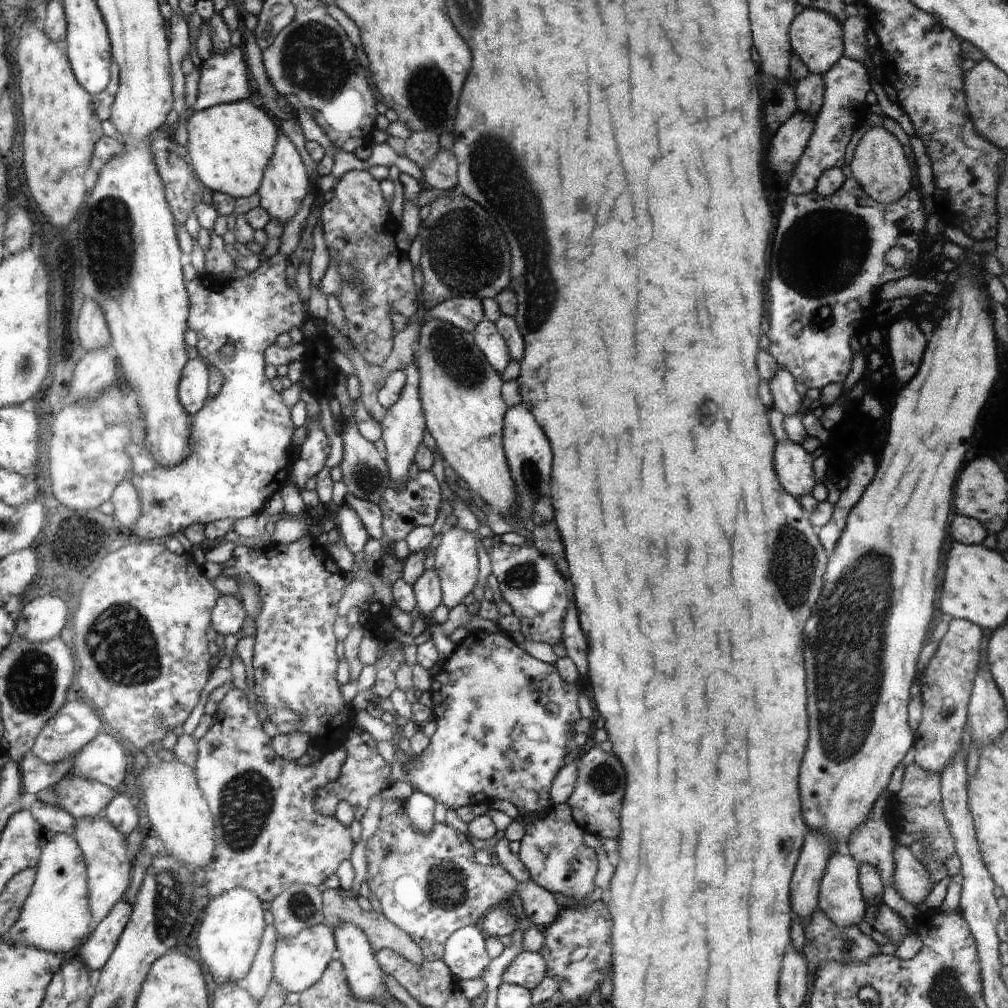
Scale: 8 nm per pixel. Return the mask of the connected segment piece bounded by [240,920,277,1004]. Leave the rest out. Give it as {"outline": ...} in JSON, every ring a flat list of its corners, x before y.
{"outline":[[269,920,268,925,266,925,265,935,261,938,260,950,253,960,249,974,240,982,240,986,246,989,248,994,258,1001,258,1004,261,998,264,998,274,978,272,953,274,952,276,939,276,929]]}

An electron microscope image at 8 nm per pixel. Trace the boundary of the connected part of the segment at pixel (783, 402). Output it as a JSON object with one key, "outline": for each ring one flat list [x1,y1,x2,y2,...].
{"outline":[[780,367,768,383,773,396,773,406,784,416,796,414,795,411,801,403,802,396,796,392,795,383,793,374,784,367]]}

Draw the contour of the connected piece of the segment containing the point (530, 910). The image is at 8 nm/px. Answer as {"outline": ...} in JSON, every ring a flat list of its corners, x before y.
{"outline":[[394,798,383,804,380,812,380,824,376,832,366,842,365,854,367,872,365,882,371,892,378,899,381,913,392,924,401,928,420,946,426,961,440,960,444,956,445,943,460,926,477,925,480,918,489,915,494,909,508,906,512,898,517,896,523,904,524,912,531,925,542,930,558,920,562,907,556,903,553,892,542,888,534,881,516,880,509,872,504,870,502,864,478,864,474,860,474,848,468,838,459,830,447,823,433,824,433,827,424,832,406,814,406,800]]}

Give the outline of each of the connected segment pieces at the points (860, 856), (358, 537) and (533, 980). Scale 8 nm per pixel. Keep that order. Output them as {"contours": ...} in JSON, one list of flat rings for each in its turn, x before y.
{"contours":[[[867,820,850,835,849,854,858,861,878,869,882,882,892,879,896,870,896,840,886,821]],[[342,504,335,518,336,527,339,529,339,536,346,543,348,550,353,555,358,555,364,550,368,539,368,531,361,518,354,512,352,507]],[[520,951,502,973,501,982,520,985,531,991,546,977,546,961,540,953]]]}

